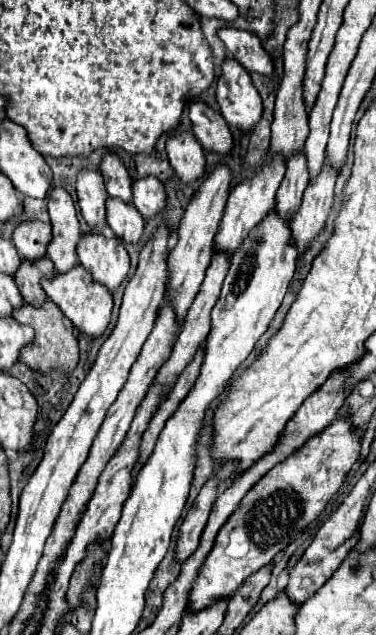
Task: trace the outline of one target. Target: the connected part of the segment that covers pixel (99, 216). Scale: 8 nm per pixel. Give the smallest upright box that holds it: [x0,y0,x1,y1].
[77,171,107,229]

